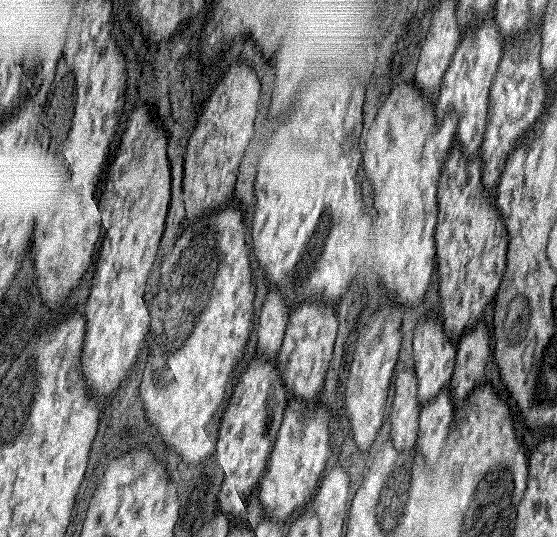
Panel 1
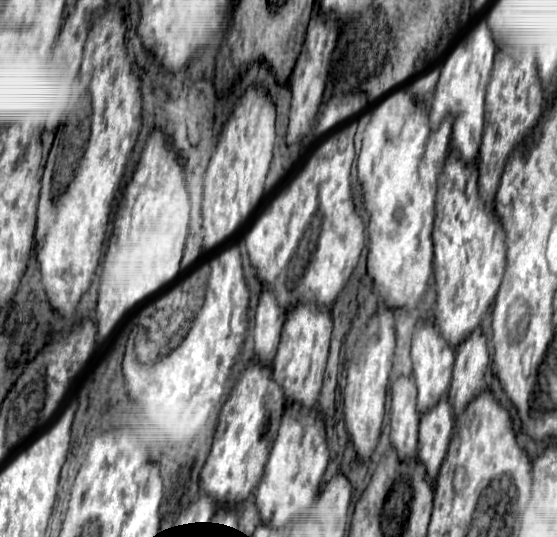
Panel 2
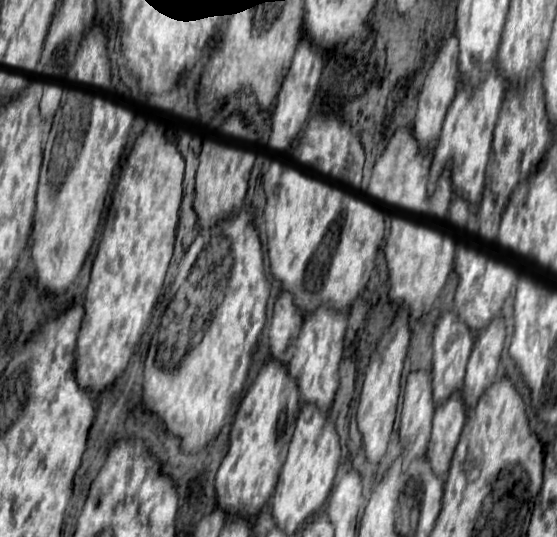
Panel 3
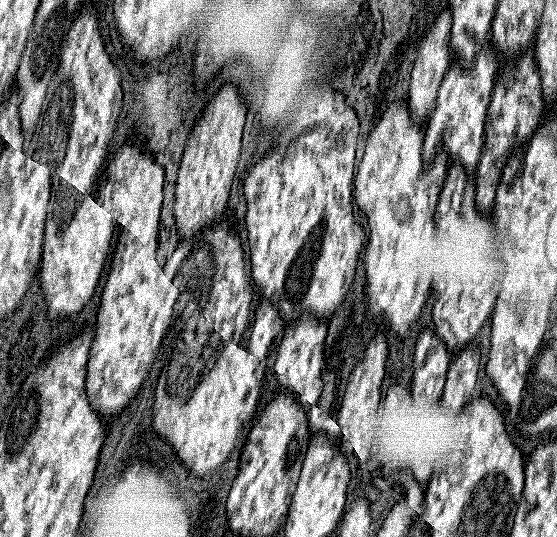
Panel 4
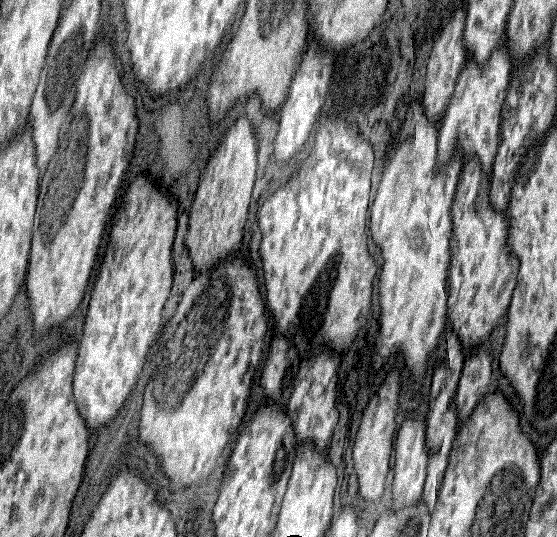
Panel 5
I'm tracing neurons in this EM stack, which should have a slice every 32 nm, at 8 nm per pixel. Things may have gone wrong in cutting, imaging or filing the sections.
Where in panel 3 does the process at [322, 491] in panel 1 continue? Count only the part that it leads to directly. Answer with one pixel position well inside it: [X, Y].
[344, 502]

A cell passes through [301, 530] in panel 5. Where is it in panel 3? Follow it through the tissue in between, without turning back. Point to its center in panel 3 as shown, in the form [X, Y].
[307, 478]

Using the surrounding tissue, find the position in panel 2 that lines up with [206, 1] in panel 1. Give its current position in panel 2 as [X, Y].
[219, 21]

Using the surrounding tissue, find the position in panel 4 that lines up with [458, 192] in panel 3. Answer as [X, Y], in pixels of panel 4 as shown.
[452, 155]

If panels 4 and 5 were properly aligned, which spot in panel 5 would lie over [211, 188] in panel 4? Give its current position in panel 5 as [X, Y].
[225, 218]

